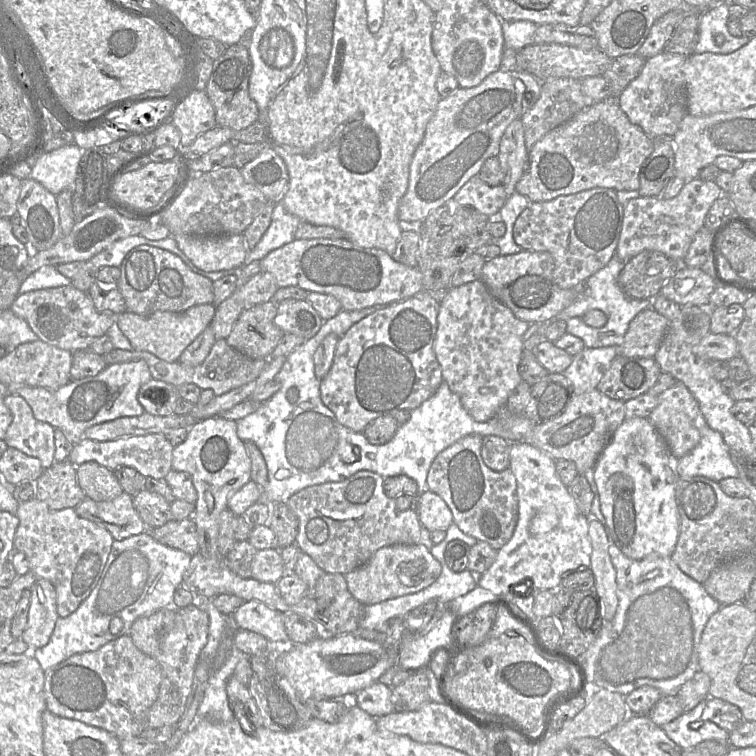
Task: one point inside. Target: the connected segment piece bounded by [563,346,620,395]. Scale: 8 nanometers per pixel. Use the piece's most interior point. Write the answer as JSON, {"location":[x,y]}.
{"location":[587,367]}

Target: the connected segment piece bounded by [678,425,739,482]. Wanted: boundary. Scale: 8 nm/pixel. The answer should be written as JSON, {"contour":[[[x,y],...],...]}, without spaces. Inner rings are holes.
{"contour":[[[708,425],[702,429],[699,444],[679,459],[678,474],[680,477],[703,476],[715,482],[739,477],[722,435]]]}

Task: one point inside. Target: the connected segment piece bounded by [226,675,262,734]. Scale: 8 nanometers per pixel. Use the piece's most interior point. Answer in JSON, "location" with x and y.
{"location":[244,708]}

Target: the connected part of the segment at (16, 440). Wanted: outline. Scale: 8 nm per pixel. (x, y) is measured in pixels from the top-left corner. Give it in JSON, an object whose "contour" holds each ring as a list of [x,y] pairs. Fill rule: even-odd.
{"contour":[[[5,395],[4,403],[12,414],[12,422],[3,438],[7,446],[38,458],[44,469],[53,465],[55,427],[37,420],[31,407],[21,396]]]}

